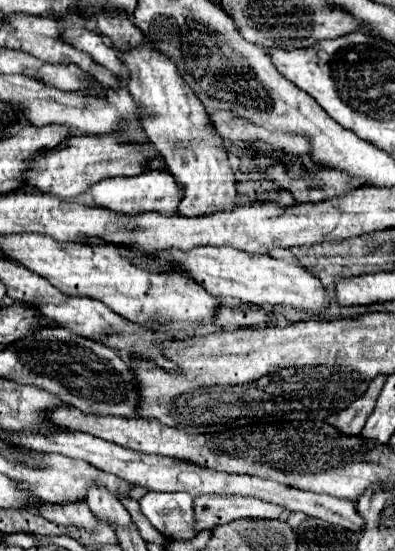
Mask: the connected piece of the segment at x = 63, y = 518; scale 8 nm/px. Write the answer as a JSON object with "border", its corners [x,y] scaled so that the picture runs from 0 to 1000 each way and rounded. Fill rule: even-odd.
{"border":[[[218,911],[203,915],[172,915],[172,918],[152,918],[152,915],[111,915],[96,926],[111,940],[122,940],[127,947],[157,951],[157,955],[187,955],[197,962],[218,962],[218,966],[238,966],[248,955],[248,940],[223,926]]]}

